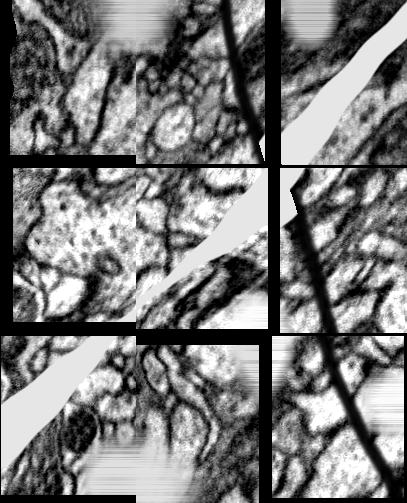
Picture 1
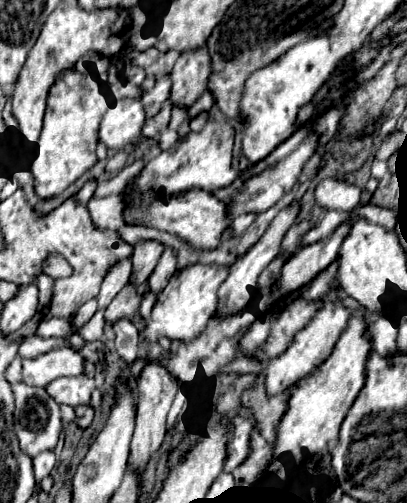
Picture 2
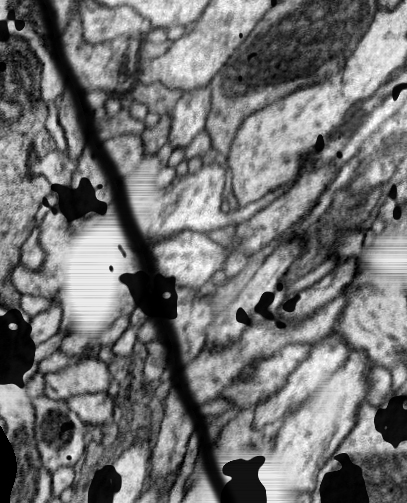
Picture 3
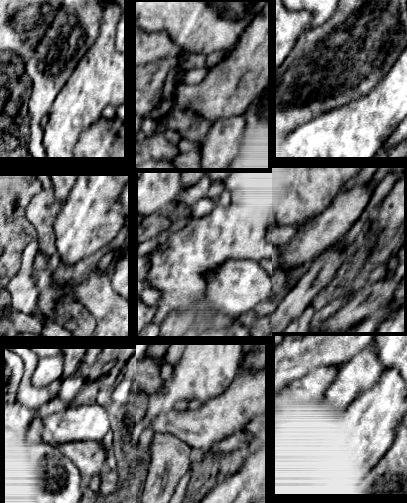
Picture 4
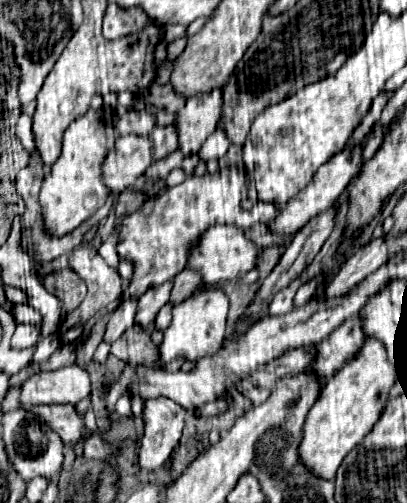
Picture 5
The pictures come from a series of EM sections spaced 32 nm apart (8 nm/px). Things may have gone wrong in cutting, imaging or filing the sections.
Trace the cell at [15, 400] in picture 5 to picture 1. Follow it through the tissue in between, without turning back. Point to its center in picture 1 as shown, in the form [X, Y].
[39, 362]

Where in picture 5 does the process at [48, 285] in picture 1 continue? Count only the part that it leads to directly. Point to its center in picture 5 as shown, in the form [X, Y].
[22, 313]

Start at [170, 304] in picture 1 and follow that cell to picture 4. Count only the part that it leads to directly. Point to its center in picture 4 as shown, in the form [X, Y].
[145, 376]

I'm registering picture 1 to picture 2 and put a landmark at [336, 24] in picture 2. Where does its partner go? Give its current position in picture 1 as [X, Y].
[393, 76]

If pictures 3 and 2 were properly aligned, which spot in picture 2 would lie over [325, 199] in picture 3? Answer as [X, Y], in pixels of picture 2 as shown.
[323, 157]

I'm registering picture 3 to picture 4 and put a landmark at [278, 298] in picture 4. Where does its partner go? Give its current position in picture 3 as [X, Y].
[244, 278]

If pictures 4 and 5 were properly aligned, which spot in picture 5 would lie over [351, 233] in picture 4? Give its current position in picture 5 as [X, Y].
[335, 204]

